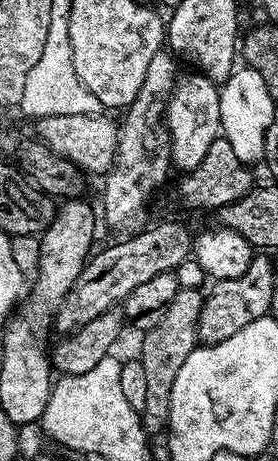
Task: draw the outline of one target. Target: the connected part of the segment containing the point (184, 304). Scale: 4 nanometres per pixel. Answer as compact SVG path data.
M180 287L179 292L169 301L169 305L158 316L159 323L152 322L147 327L141 340L143 352L137 355L139 364L145 369L145 409L141 412L143 428L149 433L162 432L167 425L169 405L173 393L173 381L177 381L177 373L181 365L185 365L185 357L195 350L197 336L195 326L201 313L204 292L194 287Z

